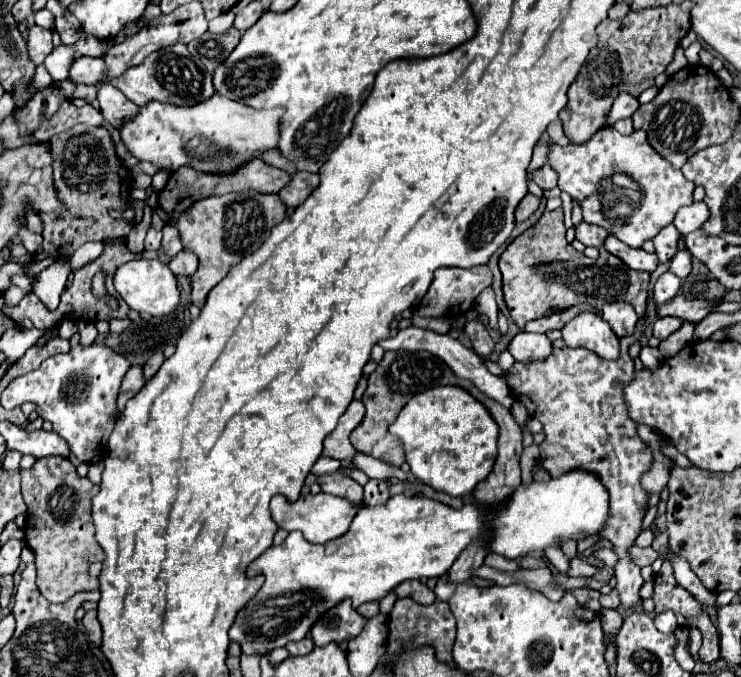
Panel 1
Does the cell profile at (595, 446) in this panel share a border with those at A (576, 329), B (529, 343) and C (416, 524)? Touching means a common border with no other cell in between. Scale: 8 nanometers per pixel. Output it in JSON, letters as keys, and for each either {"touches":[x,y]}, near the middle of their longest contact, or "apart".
{"A":{"touches":[596,353]},"B":{"touches":[535,359]},"C":{"touches":[600,482]}}

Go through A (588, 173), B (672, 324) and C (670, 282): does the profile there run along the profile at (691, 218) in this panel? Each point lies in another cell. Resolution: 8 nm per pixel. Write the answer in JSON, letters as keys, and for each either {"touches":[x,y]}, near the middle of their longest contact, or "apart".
{"A":{"touches":[679,209]},"B":"apart","C":"apart"}

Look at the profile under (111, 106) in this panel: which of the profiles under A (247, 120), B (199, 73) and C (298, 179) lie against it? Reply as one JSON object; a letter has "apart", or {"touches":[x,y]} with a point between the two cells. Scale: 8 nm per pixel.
{"A":{"touches":[129,117]},"B":{"touches":[123,94]},"C":"apart"}

